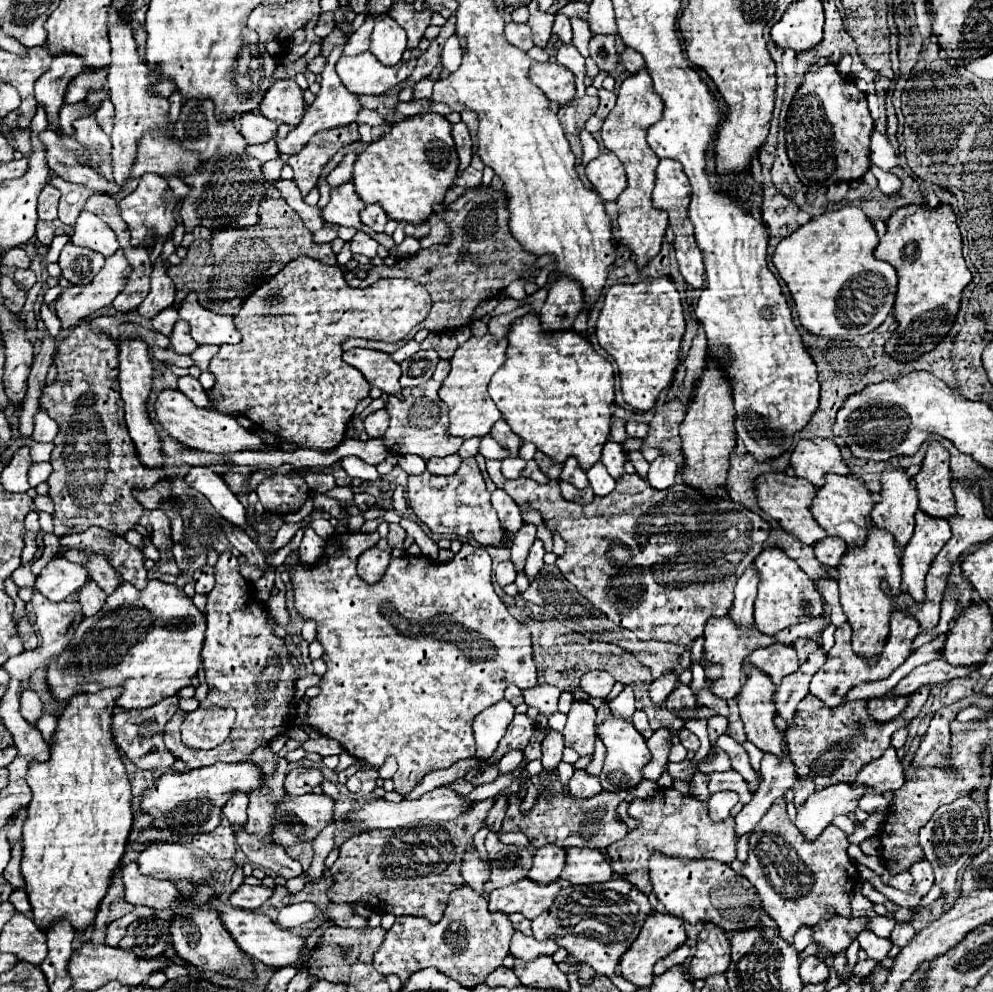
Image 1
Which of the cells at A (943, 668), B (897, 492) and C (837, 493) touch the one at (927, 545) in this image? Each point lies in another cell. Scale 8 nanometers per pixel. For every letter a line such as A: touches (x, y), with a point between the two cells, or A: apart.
A: apart
B: touches (913, 529)
C: apart

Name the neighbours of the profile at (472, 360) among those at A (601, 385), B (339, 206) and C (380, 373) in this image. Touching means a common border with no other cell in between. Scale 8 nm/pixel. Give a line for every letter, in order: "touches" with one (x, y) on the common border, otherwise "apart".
A: touches (491, 377)
B: apart
C: apart

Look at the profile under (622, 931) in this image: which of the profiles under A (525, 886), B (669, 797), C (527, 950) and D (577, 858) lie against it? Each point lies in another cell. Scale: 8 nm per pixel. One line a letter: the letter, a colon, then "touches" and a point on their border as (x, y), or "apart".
A: touches (548, 906)
B: touches (633, 885)
C: touches (545, 939)
D: touches (595, 883)

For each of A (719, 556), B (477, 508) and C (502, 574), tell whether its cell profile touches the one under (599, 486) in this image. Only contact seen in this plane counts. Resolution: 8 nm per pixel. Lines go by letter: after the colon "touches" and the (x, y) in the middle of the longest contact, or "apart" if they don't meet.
A: touches (608, 493)
B: apart
C: apart

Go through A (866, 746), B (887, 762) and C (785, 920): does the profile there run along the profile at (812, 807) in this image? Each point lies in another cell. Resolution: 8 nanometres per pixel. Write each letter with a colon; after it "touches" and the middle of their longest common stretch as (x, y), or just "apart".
A: touches (846, 782)
B: touches (862, 785)
C: touches (803, 835)

